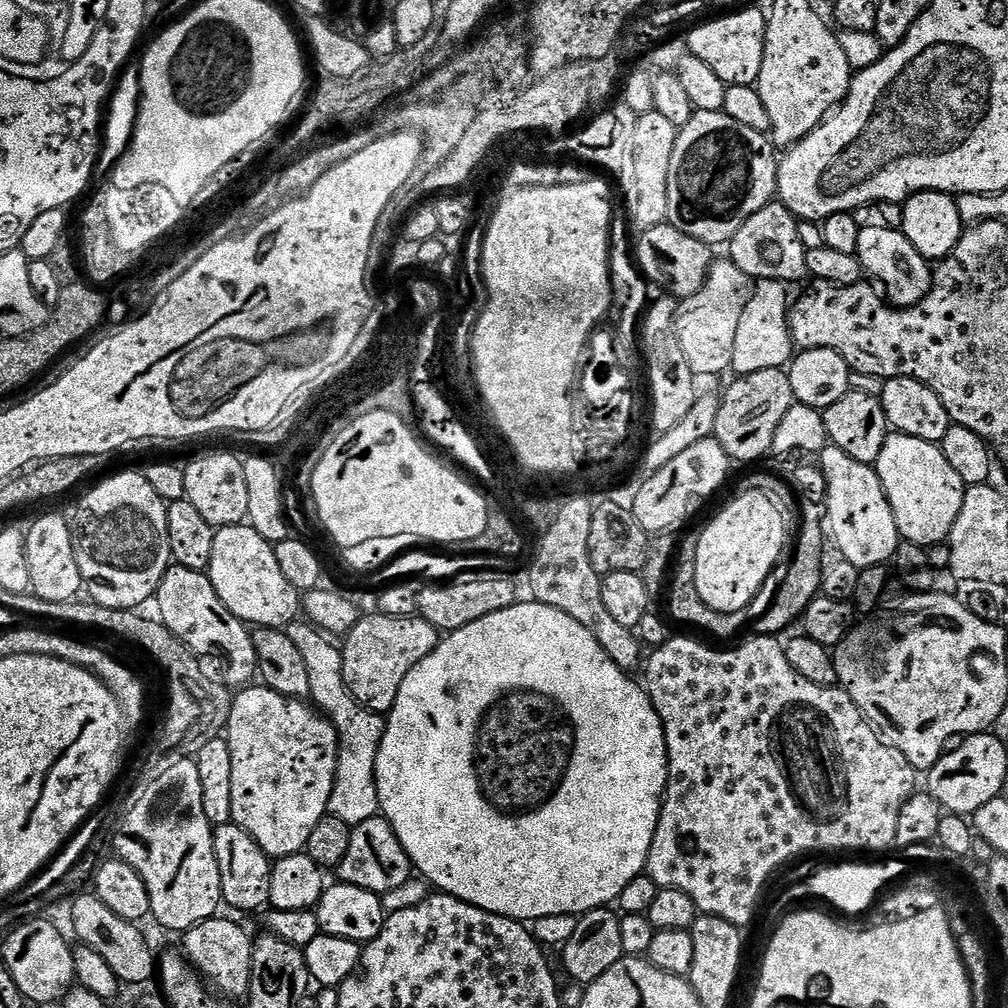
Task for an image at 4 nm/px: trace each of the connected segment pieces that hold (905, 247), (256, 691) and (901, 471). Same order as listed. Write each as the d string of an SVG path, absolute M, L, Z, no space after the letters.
M861 228L855 257L861 269L873 276L871 279L895 307L913 308L932 288L934 272L929 261L905 238L903 231L895 228Z
M257 686L241 687L239 691L237 691L240 693L234 696L228 710L228 719L226 721L228 733L226 733L226 739L228 749L230 750L230 758L232 759L232 818L235 823L239 824L241 828L245 828L245 830L255 838L258 846L262 846L262 850L270 858L295 856L303 853L305 849L307 849L308 839L314 830L314 826L318 826L318 822L323 820L328 812L328 799L332 797L332 784L336 780L338 729L331 719L325 718L319 711L309 707L307 703L304 705L304 702L301 702L299 699L278 694L273 688L267 686L256 687Z
M893 431L882 446L874 465L892 507L901 537L907 543L921 546L947 541L962 510L966 485L946 462L939 444Z

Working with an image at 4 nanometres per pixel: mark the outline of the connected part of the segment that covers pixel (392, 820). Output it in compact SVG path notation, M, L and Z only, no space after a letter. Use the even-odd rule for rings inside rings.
M527 603L511 604L506 610L498 610L478 622L470 622L470 626L447 633L425 660L412 667L402 682L392 711L387 713L384 737L380 740L380 752L376 756L376 789L380 812L396 831L411 867L415 871L417 868L421 872L417 873L433 889L455 896L457 900L464 900L484 912L509 916L511 920L521 922L544 920L547 916L568 916L571 912L583 914L593 908L611 905L611 900L613 903L620 891L645 871L648 851L656 833L656 824L660 821L662 801L668 786L668 747L664 741L664 724L656 713L651 696L607 656L586 626L574 622L574 618L562 614L562 610L554 610L545 604ZM511 692L528 692L516 700L516 712L521 716L516 724L516 740L524 756L512 756ZM560 708L565 718L572 723L572 736L568 732L560 732ZM564 759L568 759L568 765L560 764L560 760ZM552 835L556 835L552 852L536 848L532 857L528 857L524 856L522 849L516 848L516 844L523 842L524 836L532 836L533 842L540 844Z

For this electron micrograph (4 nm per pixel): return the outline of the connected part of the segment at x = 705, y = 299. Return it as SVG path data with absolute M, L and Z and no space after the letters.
M731 258L717 259L702 290L693 296L683 297L675 305L676 337L686 354L686 362L690 362L693 376L720 376L731 369L738 322L742 322L742 310L746 310L746 302L750 302L753 287L752 277L738 270Z

